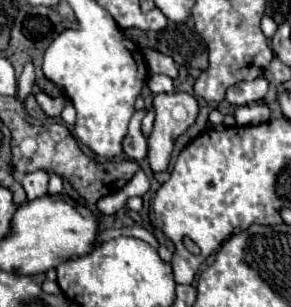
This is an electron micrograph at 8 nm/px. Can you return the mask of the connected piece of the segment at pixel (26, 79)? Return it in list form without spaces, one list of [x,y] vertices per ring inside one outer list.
[[[27,62],[18,79],[18,95],[16,95],[16,97],[18,97],[20,101],[24,101],[26,95],[32,92],[35,82],[35,66],[32,62]]]

